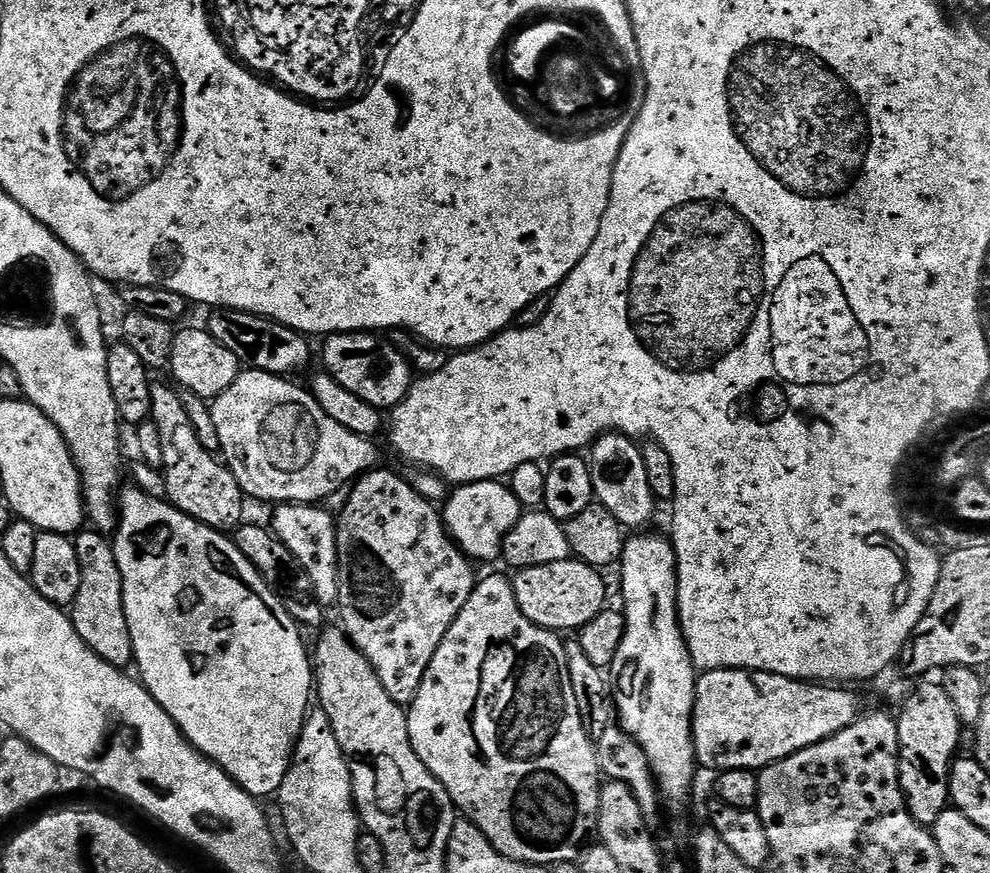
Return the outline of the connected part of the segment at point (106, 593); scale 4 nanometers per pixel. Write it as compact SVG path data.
M84 530L75 537L78 566L82 570L82 586L78 586L78 598L70 605L72 624L78 630L82 642L98 654L110 666L124 670L133 663L132 639L128 619L124 613L124 583L114 558L112 540L105 533Z

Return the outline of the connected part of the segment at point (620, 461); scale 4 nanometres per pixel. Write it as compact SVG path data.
M605 432L591 445L591 452L590 467L596 491L595 499L606 510L610 510L610 514L614 514L614 518L618 518L618 522L626 530L647 529L644 527L651 522L658 499L651 492L641 445L622 432Z

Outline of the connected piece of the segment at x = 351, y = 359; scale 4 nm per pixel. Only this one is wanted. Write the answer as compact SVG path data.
M341 332L333 334L323 341L324 364L327 375L332 376L350 394L358 394L362 402L370 402L370 406L381 410L391 410L398 404L403 404L414 383L414 369L405 353L400 352L388 340L383 340L383 335L371 332Z

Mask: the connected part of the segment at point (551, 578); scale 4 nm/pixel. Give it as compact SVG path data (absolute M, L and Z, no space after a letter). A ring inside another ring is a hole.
M569 558L562 562L550 562L546 566L519 569L512 580L512 589L516 592L522 614L526 614L532 624L553 630L579 630L586 626L586 622L590 622L590 618L604 611L609 603L608 588L600 576L603 576L601 569Z

